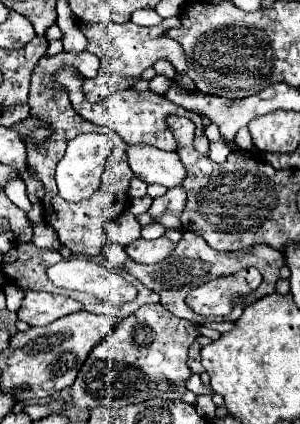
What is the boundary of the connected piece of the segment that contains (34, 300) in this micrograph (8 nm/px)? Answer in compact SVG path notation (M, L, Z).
M27 292L21 304L21 312L17 312L17 318L25 320L29 326L47 326L57 318L81 310L83 304L73 298L51 292Z

